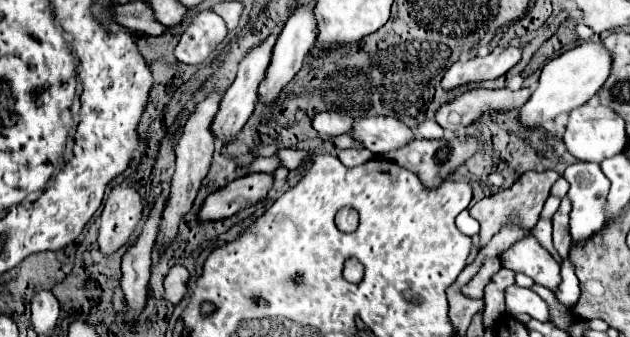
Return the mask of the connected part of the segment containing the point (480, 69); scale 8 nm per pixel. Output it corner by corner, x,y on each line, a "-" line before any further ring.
503,48
501,52
491,52
487,56
475,56
465,62
455,62
447,74
443,76
443,88
453,90
461,84
467,82
481,82
481,80
491,80
497,76
503,76
509,68
513,68
521,60
521,50
519,48

